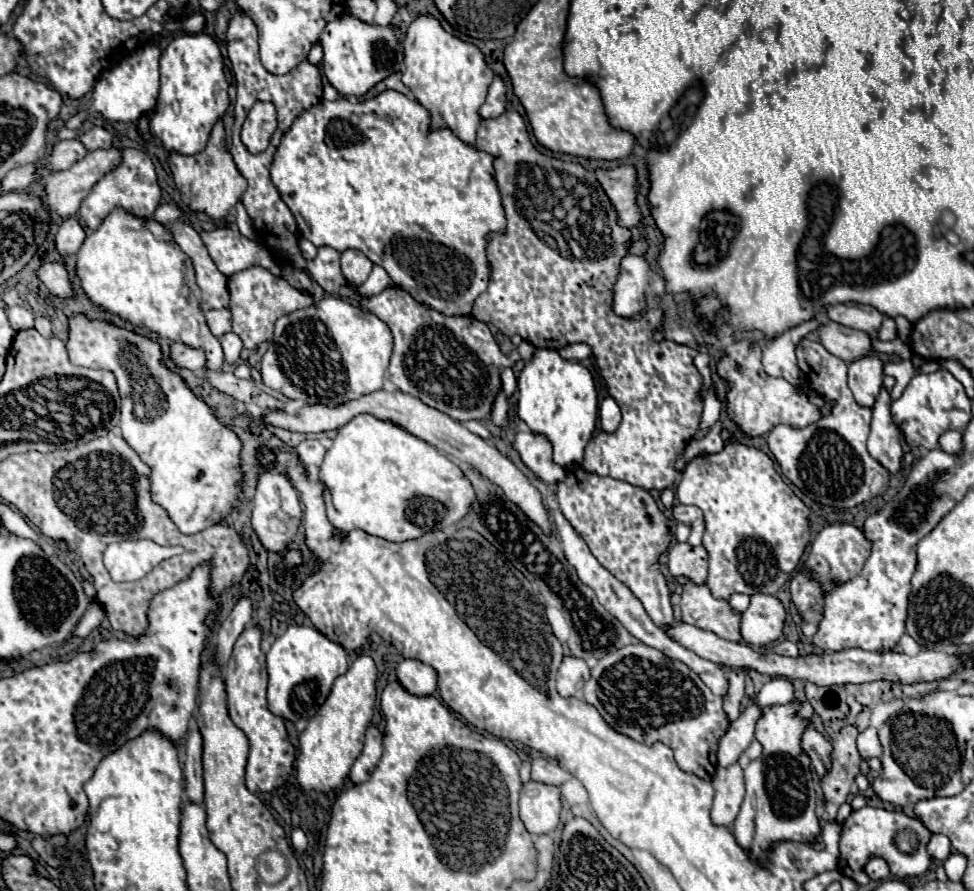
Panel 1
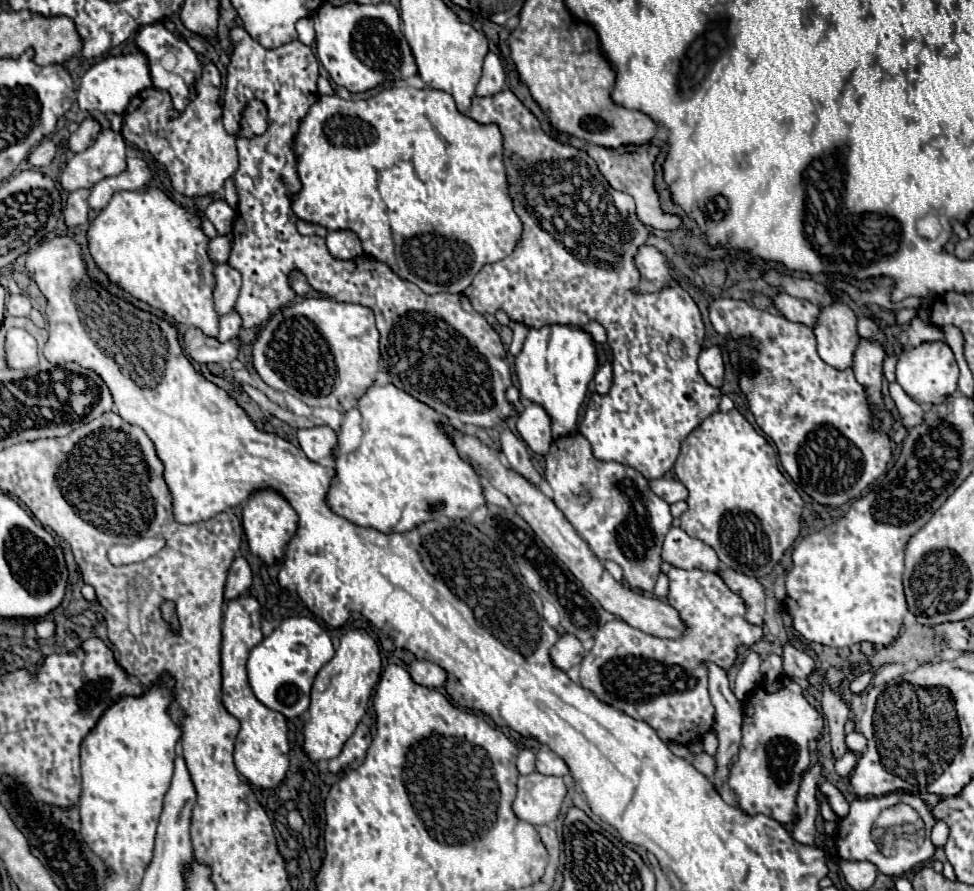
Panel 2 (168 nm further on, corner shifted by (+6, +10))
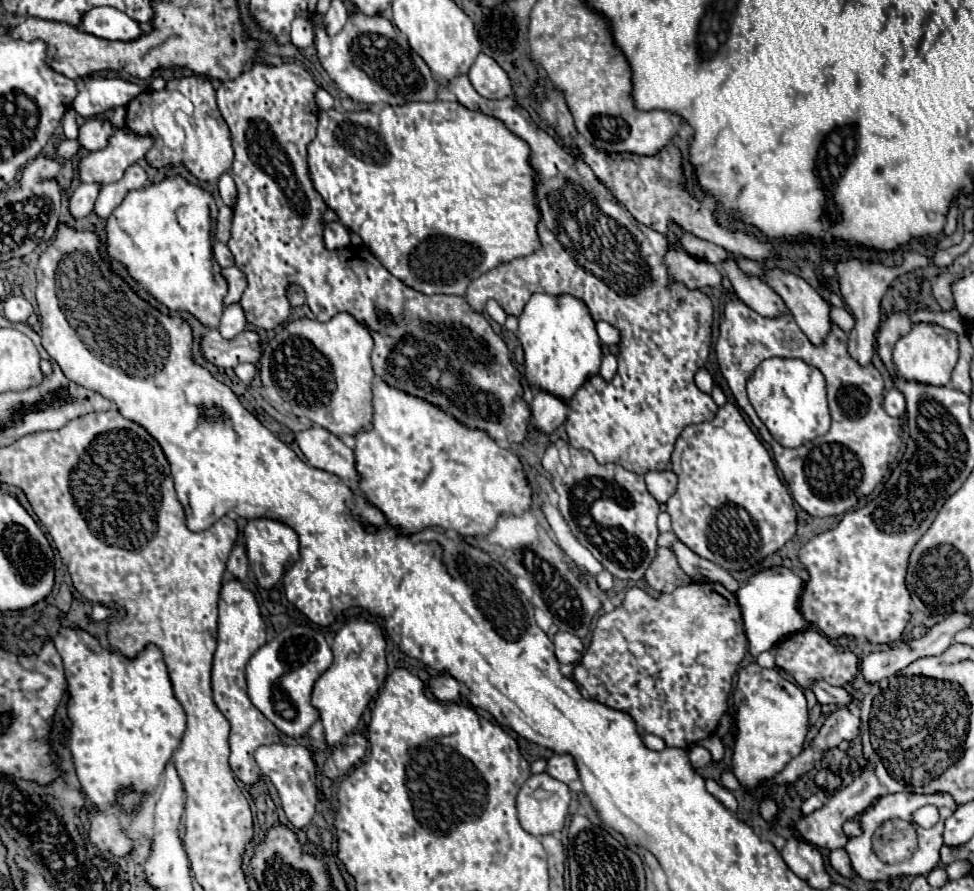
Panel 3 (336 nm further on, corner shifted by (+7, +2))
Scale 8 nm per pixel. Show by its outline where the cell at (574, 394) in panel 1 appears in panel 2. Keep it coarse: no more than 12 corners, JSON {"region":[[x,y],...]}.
{"region":[[580,327],[528,331],[514,363],[520,399],[578,431],[596,373]]}

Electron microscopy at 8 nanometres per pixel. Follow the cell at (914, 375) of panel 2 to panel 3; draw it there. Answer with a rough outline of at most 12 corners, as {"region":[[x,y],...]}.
{"region":[[913,323],[893,349],[907,381],[949,385],[957,333]]}

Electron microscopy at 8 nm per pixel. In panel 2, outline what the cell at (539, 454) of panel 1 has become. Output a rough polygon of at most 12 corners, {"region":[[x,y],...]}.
{"region":[[530,403],[516,429],[530,451],[546,455],[552,445],[550,417]]}

